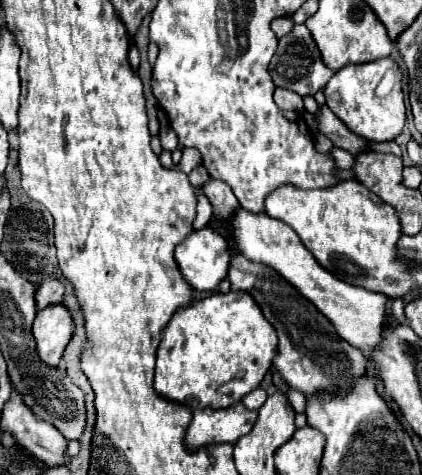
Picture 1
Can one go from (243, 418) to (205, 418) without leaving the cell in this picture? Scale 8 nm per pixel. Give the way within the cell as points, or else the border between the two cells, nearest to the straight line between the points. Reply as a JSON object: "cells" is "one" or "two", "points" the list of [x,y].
{"cells":"one","points":[[211,433]]}

